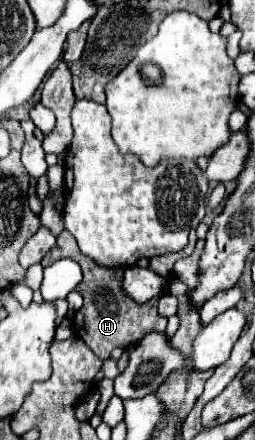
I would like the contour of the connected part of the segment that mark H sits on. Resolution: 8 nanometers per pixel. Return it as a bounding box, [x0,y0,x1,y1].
[42,231,166,359]

